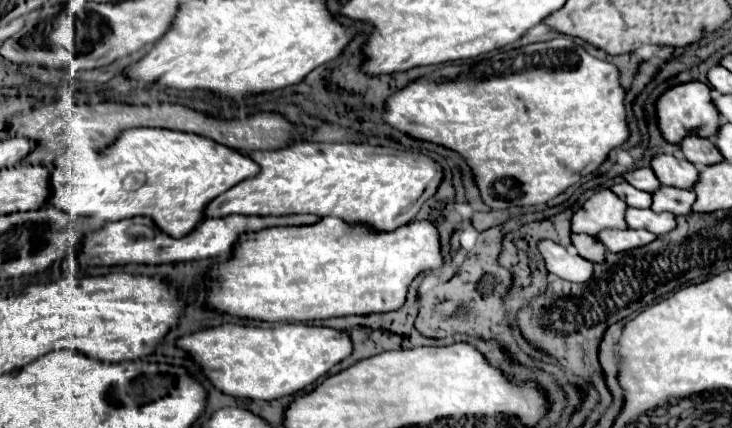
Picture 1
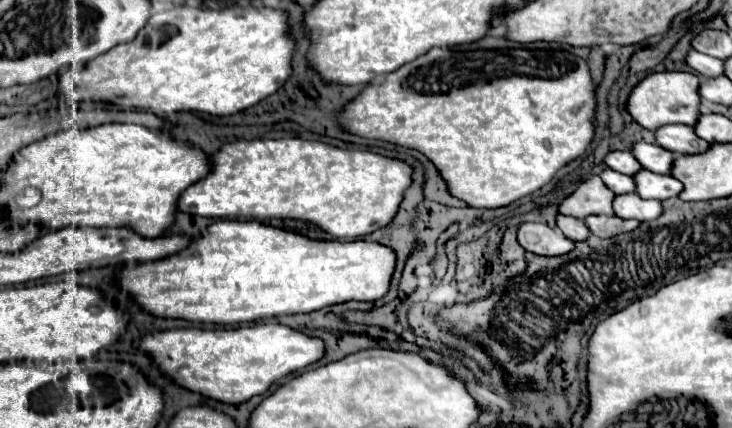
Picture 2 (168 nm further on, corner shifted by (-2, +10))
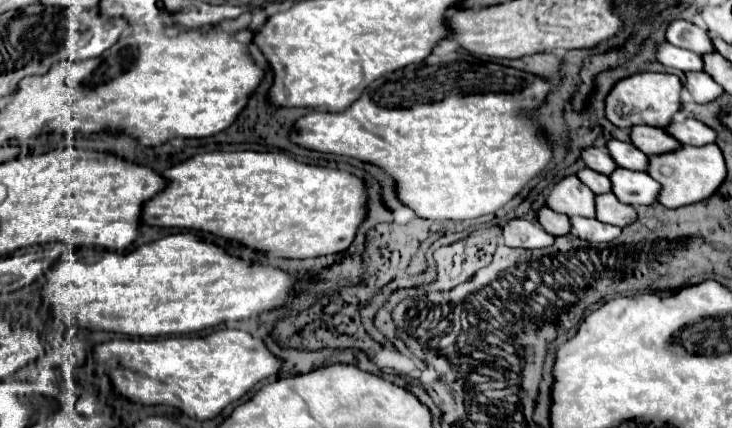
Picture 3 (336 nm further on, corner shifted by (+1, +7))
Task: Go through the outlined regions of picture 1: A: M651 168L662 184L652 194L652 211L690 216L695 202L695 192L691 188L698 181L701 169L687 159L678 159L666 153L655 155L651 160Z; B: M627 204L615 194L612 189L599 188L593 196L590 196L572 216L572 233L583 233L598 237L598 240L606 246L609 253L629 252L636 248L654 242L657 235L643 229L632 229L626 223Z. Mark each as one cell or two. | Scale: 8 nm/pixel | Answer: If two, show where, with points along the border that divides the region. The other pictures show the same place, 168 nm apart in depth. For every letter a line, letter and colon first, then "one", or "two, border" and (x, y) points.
A: two, border (662, 185), (676, 187), (690, 189)
B: two, border (628, 228), (606, 228), (597, 236)

